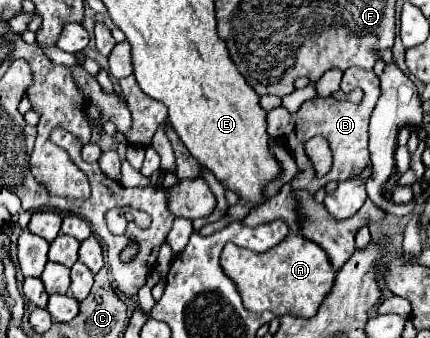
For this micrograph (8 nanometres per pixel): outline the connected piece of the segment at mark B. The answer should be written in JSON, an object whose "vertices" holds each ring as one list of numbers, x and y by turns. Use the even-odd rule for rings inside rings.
{"vertices":[[347,69,345,75,343,75,343,83,341,83,341,89,345,93,351,93,353,89,361,89,363,91,363,99,361,103,347,103,347,101,337,101,337,99,319,99,321,103,315,103,315,101,307,101,299,107,297,113,291,113,291,123,293,123,293,131,289,137,285,137,287,141,287,147,289,151,293,153,295,161,297,161,297,167,303,171,299,175,299,179,293,179,291,181,291,187,297,191,297,189,303,189,311,195,317,193,317,189,325,187,325,183,329,181,345,181,345,179,353,179,353,177,359,177,359,179,367,179,371,177,373,173,373,167,371,167,371,155,369,155,369,137,367,137,367,125,369,125,369,119,371,119,371,113,379,101,379,95,381,95,381,87,379,87,379,79,373,71,363,71,363,69],[315,135,323,135,327,137,329,145,331,145,331,151,333,151,333,167,331,171,325,175,325,177,317,177,315,171,311,165,311,159,307,157,305,153,305,143,315,137]]}

